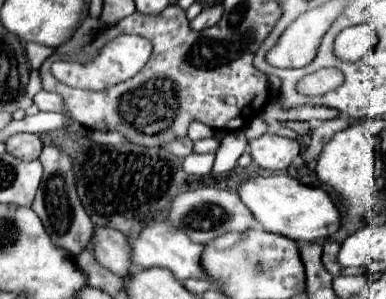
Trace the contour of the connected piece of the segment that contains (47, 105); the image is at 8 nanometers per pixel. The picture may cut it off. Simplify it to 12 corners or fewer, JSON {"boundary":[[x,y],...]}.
{"boundary":[[40,90],[34,104],[44,112],[62,112],[64,102],[58,94]]}

